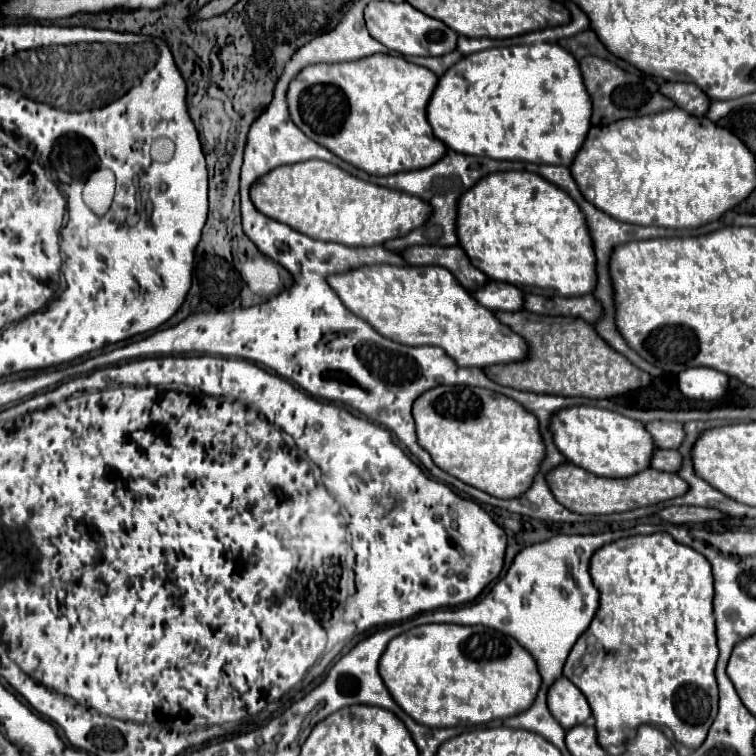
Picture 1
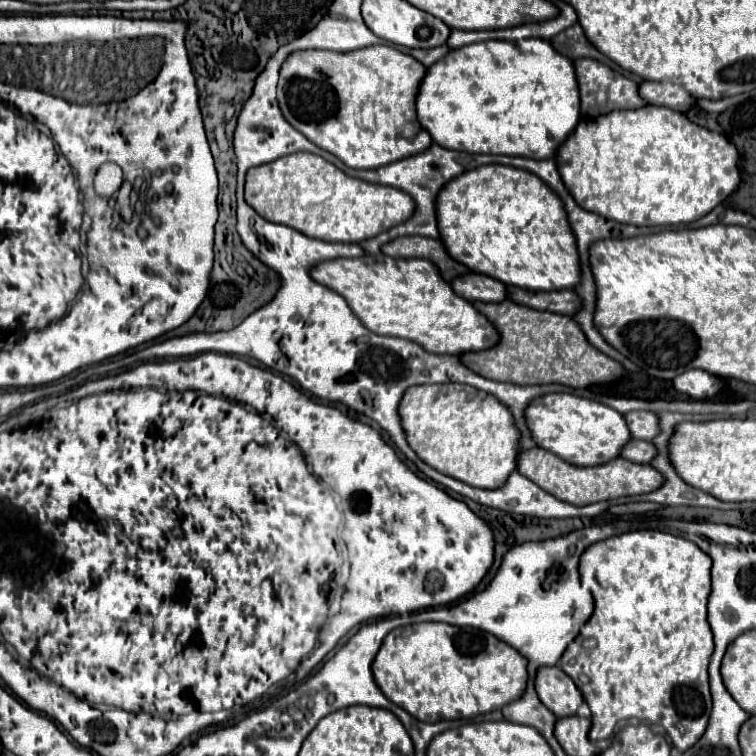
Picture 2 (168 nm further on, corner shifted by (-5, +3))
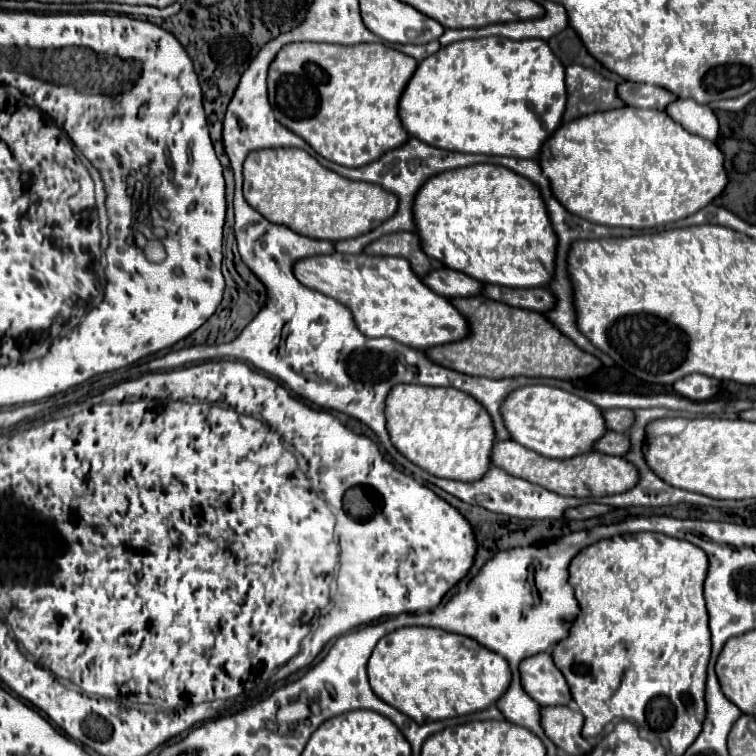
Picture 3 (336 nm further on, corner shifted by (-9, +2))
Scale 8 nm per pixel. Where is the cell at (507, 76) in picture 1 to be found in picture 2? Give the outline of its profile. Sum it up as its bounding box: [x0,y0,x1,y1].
[416,41,580,159]

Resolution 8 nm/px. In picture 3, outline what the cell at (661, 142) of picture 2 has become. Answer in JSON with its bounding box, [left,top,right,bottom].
[538,106,728,228]

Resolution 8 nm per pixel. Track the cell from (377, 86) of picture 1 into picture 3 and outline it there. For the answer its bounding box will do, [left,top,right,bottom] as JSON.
[268,42,418,166]

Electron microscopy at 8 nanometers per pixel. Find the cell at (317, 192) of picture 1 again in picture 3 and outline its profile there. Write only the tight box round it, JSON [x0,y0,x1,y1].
[244,148,398,242]

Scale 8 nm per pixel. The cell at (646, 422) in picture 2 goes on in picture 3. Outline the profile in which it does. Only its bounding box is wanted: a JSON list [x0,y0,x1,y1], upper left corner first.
[602,408,634,434]

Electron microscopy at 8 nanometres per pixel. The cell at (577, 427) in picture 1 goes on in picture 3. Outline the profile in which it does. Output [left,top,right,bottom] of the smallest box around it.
[500,384,606,458]

